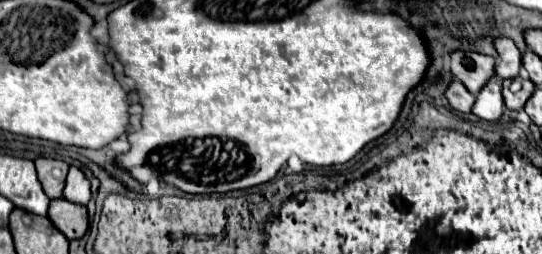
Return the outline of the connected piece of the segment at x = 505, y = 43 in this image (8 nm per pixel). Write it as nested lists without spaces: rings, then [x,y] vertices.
[[[501,37],[501,39],[495,41],[495,49],[497,49],[499,57],[501,57],[501,59],[497,61],[495,73],[497,73],[499,77],[503,77],[503,79],[519,77],[523,55],[521,55],[521,51],[517,49],[517,45],[515,45],[511,39]]]

